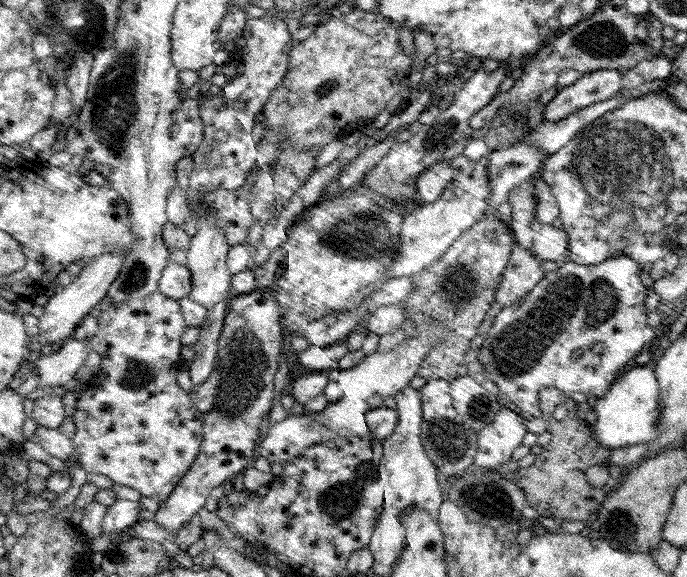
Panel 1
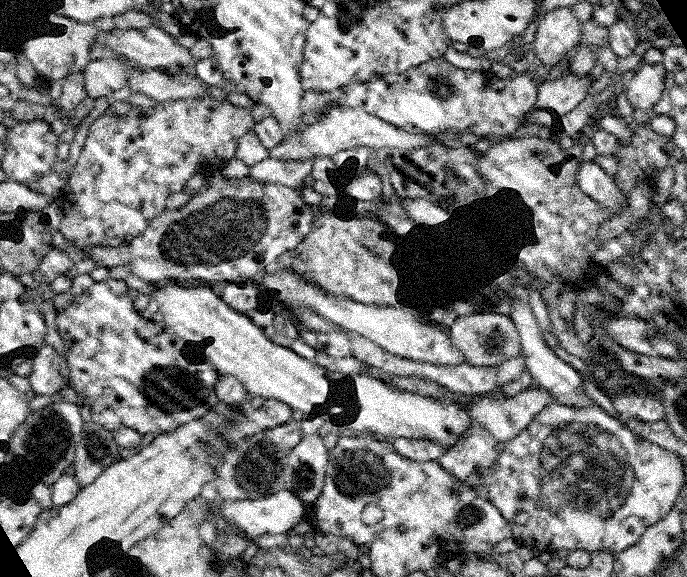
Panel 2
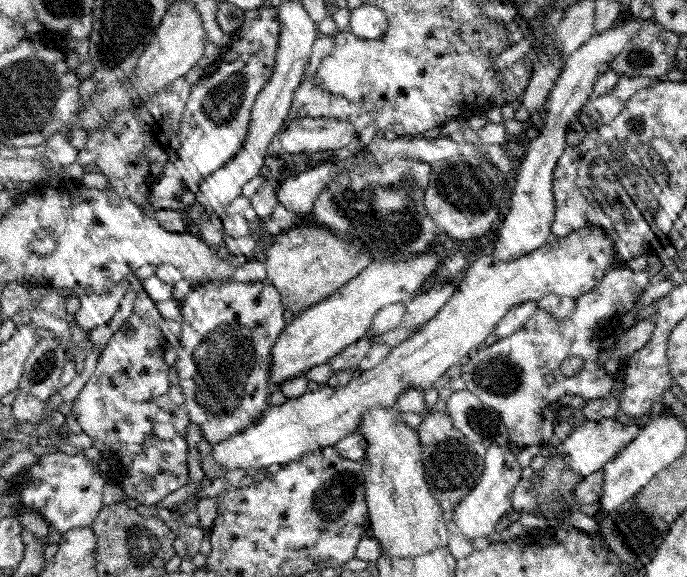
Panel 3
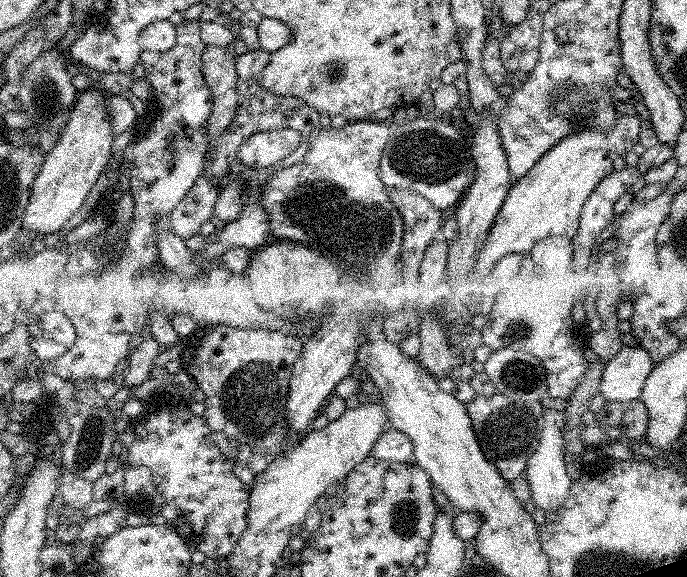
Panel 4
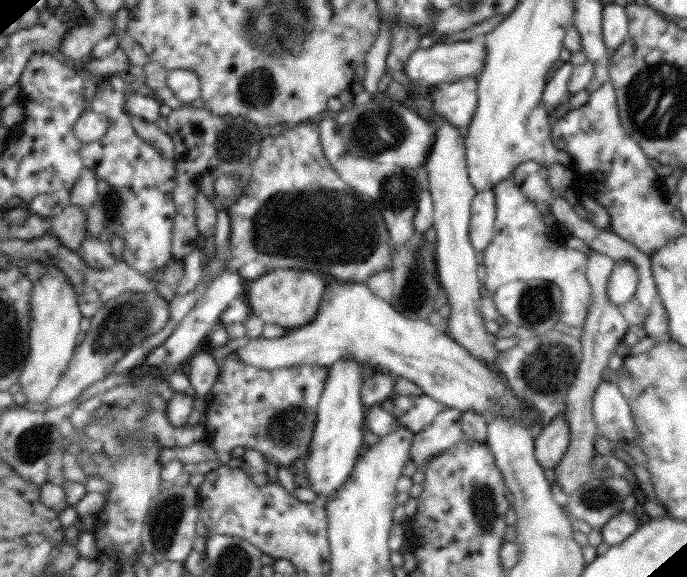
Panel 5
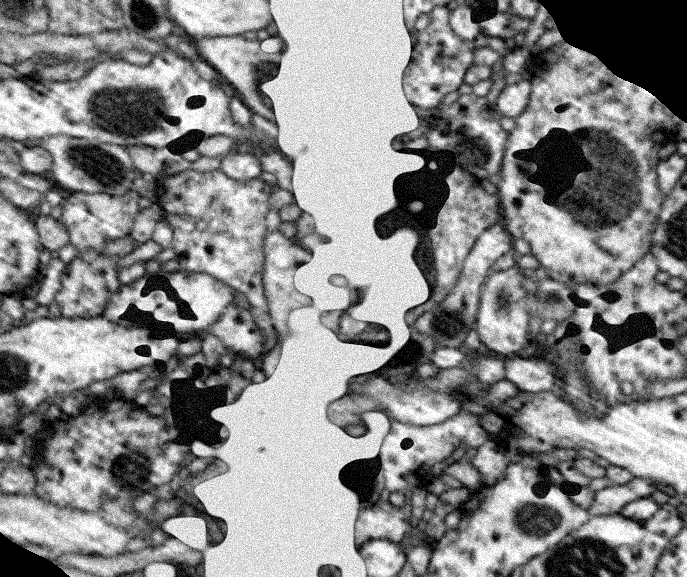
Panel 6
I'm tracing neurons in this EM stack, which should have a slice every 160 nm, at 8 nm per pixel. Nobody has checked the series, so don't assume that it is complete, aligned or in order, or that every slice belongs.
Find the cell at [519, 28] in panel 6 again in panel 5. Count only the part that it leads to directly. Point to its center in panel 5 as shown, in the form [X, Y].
[144, 181]

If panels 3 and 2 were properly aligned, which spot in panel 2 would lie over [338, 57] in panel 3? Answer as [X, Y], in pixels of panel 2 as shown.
[539, 164]

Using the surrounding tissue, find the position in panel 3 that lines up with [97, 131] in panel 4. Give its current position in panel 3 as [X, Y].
[163, 66]

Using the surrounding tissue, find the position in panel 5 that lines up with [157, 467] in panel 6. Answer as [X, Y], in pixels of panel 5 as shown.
[488, 502]

